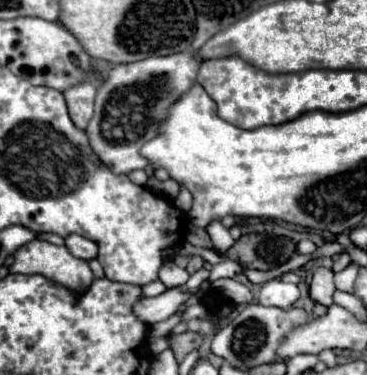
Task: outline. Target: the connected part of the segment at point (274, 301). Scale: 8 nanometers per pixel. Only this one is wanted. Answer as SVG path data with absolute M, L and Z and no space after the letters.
M280 279L266 281L260 289L260 303L266 307L280 307L288 309L292 307L300 297L300 289L294 283L284 283Z

